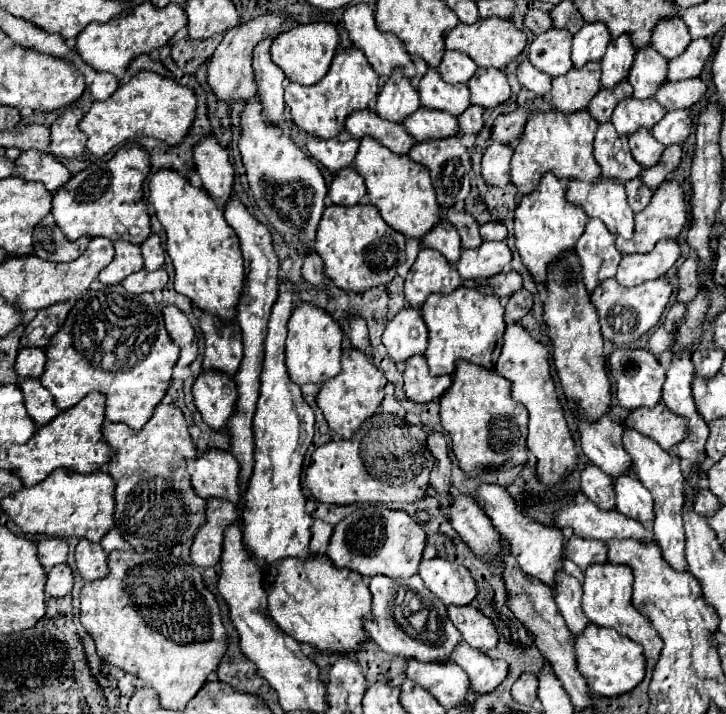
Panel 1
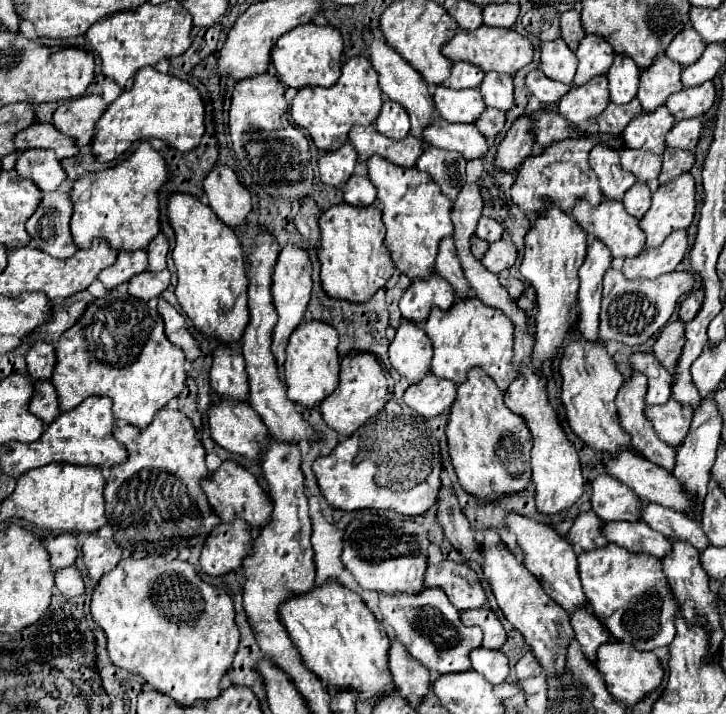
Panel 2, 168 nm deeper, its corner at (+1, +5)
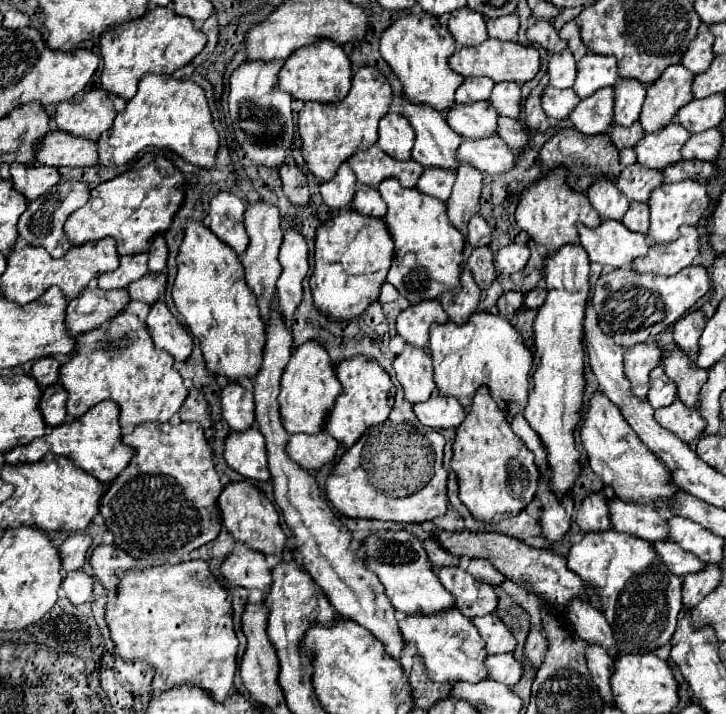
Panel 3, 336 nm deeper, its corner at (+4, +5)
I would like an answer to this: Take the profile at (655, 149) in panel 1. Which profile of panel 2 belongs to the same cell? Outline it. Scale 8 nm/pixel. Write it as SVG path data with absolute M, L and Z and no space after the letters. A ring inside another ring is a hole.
M625 147L623 155L621 155L621 165L623 165L623 169L631 171L637 177L637 181L649 183L649 181L657 179L659 171L661 171L661 157L651 155L651 151L633 151L633 149Z

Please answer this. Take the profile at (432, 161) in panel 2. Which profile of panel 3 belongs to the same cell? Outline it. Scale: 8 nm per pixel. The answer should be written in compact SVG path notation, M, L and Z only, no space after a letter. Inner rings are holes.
M424 169L424 173L422 173L416 189L420 193L424 193L424 195L430 195L430 197L436 197L436 199L446 201L450 197L454 179L456 179L456 175L452 171L444 171L444 169Z

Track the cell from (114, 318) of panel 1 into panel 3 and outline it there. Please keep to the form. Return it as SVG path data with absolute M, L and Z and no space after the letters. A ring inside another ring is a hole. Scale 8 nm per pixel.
M124 311L102 327L78 337L76 353L60 369L56 357L38 359L32 367L32 377L50 387L58 381L68 391L68 415L70 419L82 417L90 407L100 401L114 401L120 407L122 427L134 427L146 421L166 423L180 409L188 397L188 389L180 373L174 369L174 359L166 351L154 347L146 325L132 313Z

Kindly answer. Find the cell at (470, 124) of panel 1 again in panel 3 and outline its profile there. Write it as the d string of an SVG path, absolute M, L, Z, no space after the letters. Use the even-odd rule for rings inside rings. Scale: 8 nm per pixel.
M500 117L498 121L498 135L506 141L506 145L514 151L524 151L524 147L528 145L530 141L530 133L528 129L516 121L516 119L510 119L510 117Z

